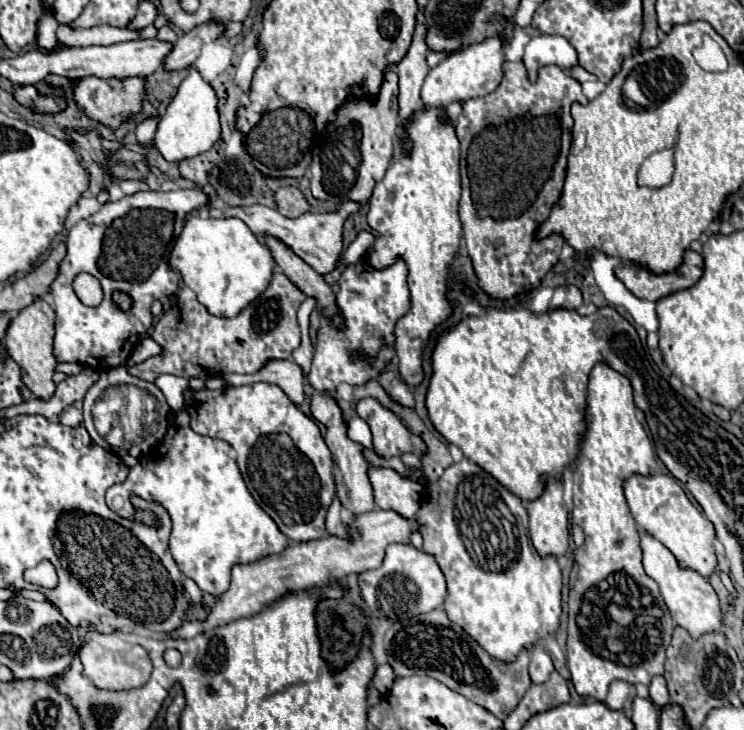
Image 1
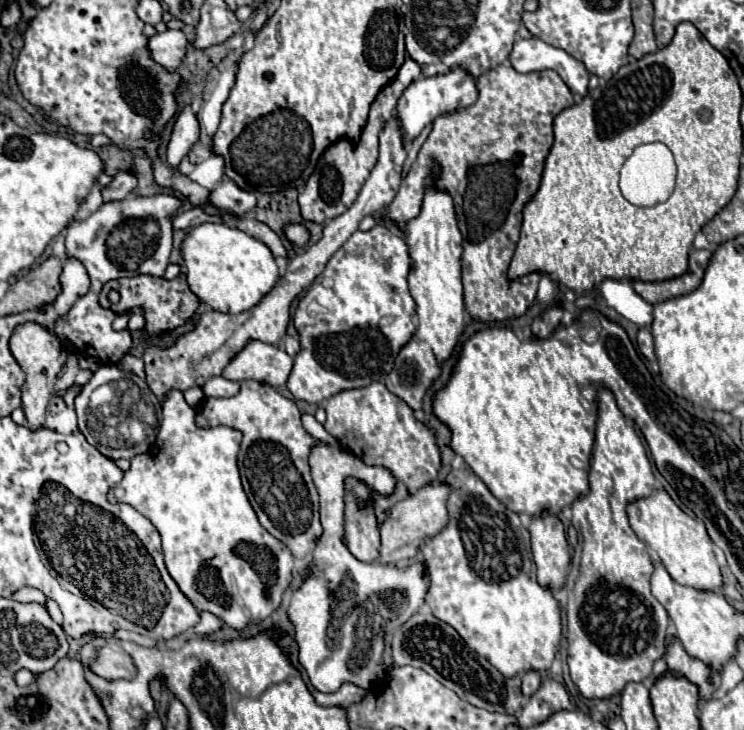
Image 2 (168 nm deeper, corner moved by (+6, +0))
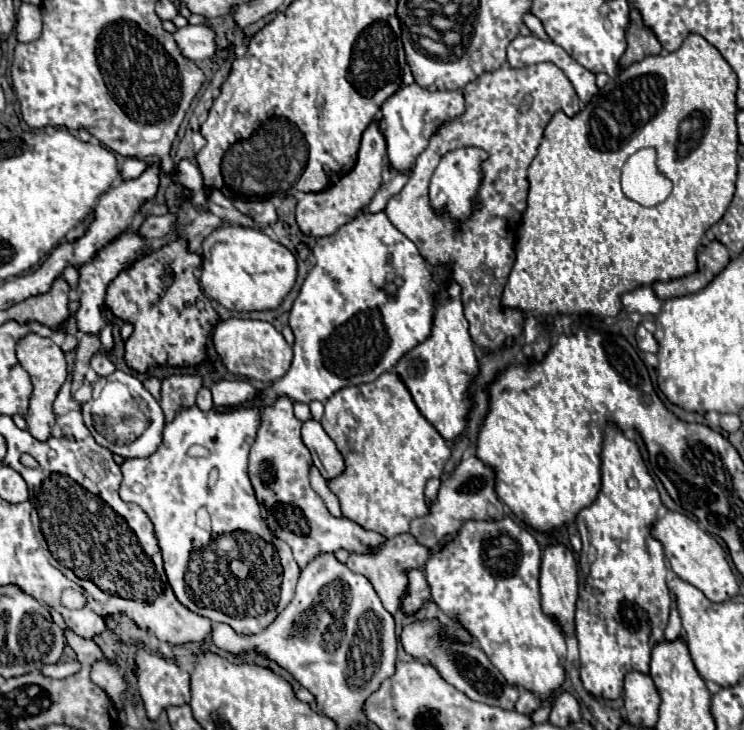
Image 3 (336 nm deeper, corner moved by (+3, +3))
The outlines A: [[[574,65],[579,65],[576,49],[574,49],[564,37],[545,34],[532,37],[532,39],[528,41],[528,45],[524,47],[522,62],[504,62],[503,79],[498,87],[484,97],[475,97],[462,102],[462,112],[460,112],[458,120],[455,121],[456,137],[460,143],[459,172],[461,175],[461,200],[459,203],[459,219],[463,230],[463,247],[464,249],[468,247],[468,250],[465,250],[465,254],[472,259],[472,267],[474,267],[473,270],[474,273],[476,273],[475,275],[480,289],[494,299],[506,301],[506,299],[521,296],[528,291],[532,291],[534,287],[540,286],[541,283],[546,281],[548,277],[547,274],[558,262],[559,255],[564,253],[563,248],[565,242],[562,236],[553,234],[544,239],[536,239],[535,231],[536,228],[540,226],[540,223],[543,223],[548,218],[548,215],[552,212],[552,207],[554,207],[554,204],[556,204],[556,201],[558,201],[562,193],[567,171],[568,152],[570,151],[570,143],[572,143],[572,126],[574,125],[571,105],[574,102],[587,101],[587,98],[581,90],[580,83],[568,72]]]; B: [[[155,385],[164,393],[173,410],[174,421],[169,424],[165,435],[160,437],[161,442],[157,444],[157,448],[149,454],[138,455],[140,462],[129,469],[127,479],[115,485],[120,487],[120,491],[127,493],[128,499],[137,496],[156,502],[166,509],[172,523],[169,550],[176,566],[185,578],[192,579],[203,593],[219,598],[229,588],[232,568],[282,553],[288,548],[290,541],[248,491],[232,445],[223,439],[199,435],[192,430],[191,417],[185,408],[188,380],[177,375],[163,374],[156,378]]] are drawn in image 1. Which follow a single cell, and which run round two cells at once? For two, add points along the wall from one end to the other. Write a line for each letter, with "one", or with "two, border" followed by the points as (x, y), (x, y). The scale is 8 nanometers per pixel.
A: two, border (522, 61), (526, 72), (532, 78), (548, 64), (556, 64), (567, 71)
B: one

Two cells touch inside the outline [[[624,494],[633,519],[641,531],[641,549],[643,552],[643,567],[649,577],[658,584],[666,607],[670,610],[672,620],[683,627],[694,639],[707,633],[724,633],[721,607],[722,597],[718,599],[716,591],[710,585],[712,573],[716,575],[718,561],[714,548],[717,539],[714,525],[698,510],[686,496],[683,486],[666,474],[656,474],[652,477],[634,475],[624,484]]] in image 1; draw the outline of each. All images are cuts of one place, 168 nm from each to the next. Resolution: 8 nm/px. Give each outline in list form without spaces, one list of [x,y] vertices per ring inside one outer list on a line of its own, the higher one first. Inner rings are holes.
[[[656,474],[652,477],[634,475],[624,484],[624,494],[627,505],[639,530],[649,533],[672,552],[680,567],[691,569],[702,577],[712,579],[716,575],[718,561],[714,548],[717,539],[714,525],[698,510],[686,496],[683,486],[666,474]]]
[[[641,531],[641,549],[643,552],[643,567],[649,577],[658,584],[666,607],[670,610],[672,620],[683,627],[694,639],[707,633],[724,633],[721,607],[722,597],[718,599],[716,591],[710,585],[711,579],[702,577],[699,573],[680,567],[676,557],[660,541],[649,533]]]

